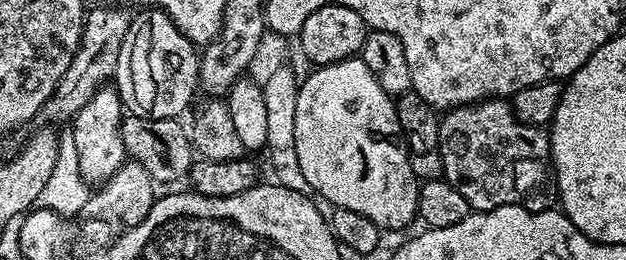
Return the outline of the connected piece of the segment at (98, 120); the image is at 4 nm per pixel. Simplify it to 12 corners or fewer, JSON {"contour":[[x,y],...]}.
{"contour":[[102,86],[69,122],[78,175],[107,182],[128,161],[125,102]]}

